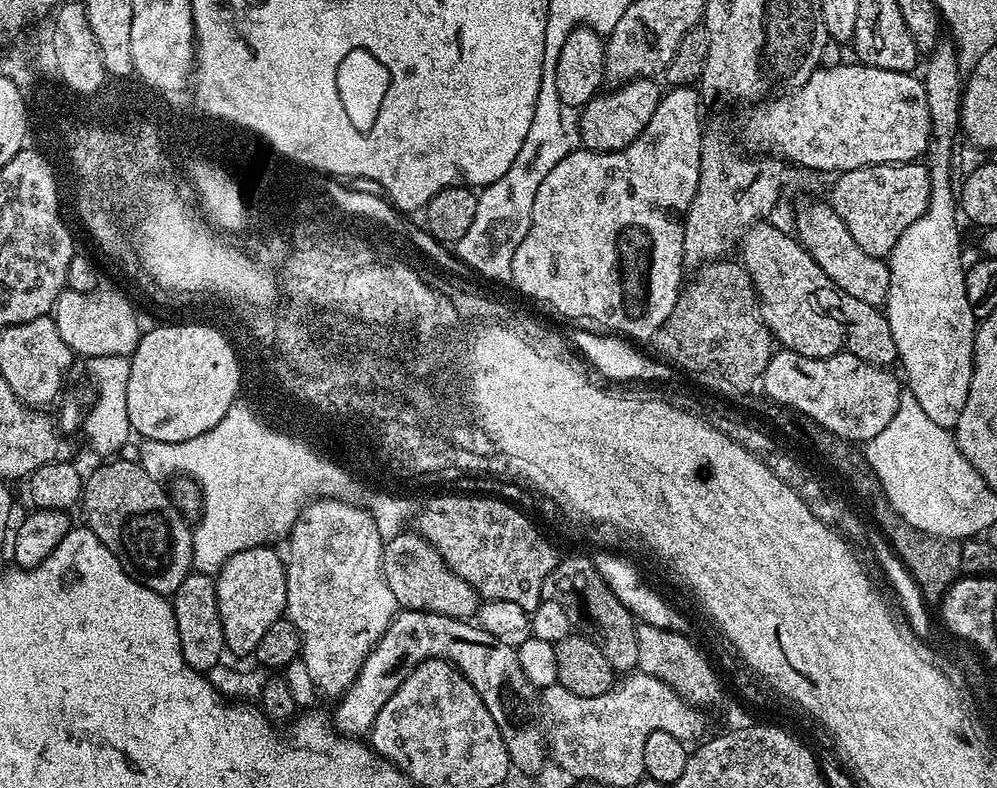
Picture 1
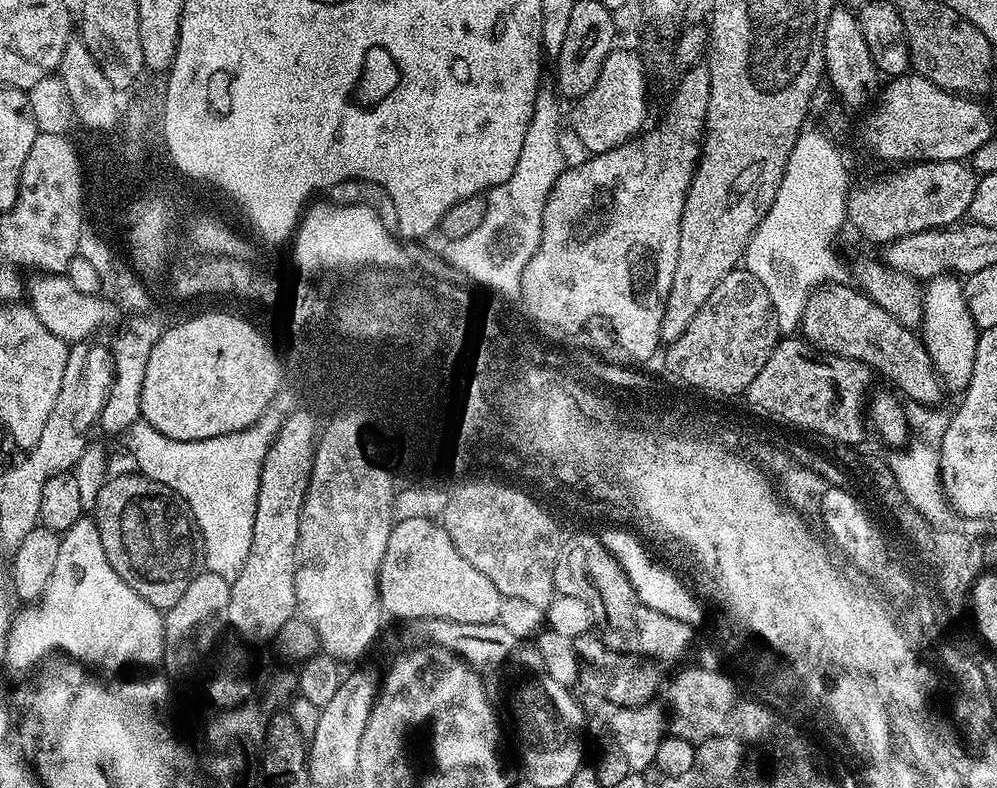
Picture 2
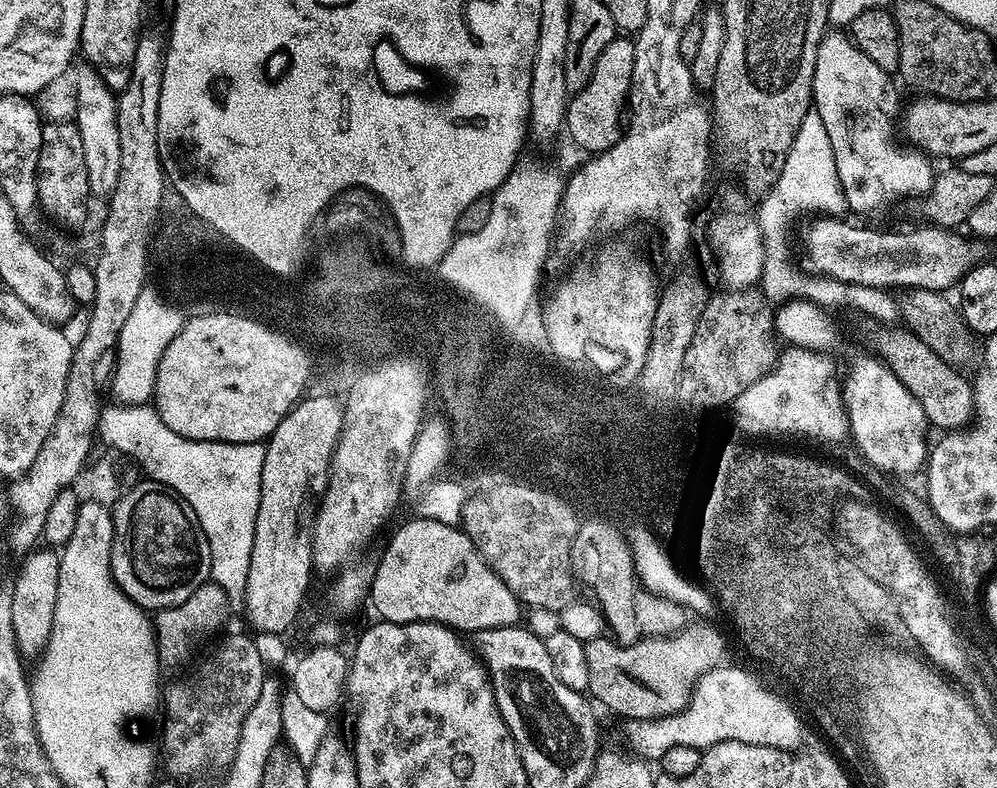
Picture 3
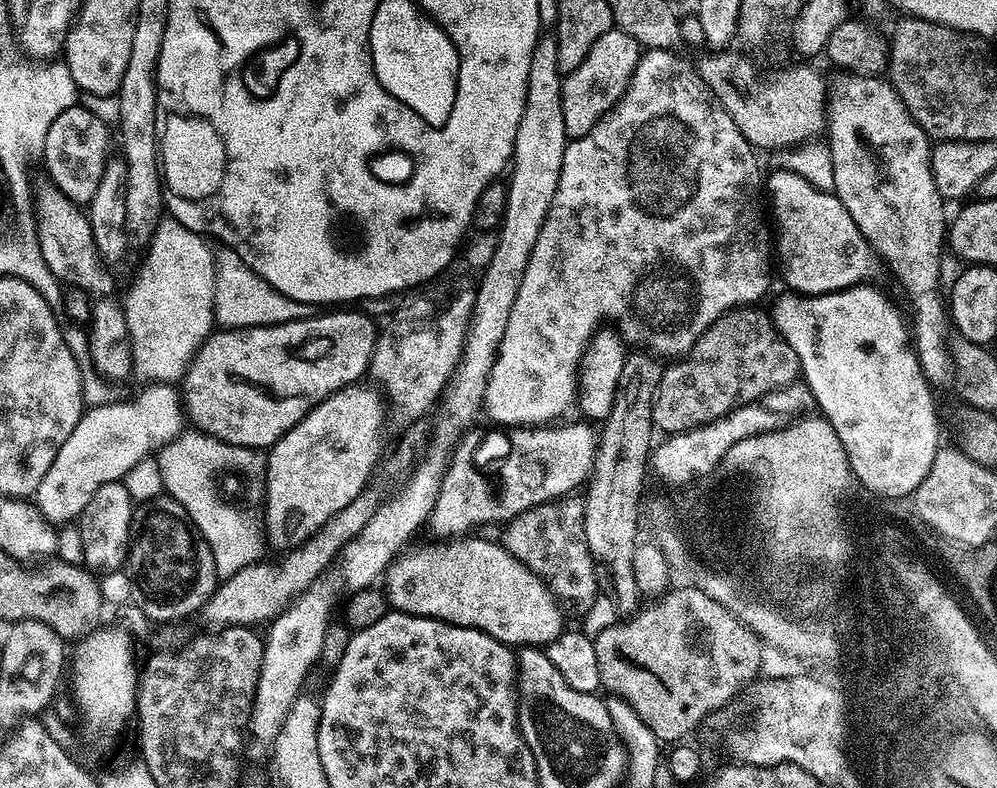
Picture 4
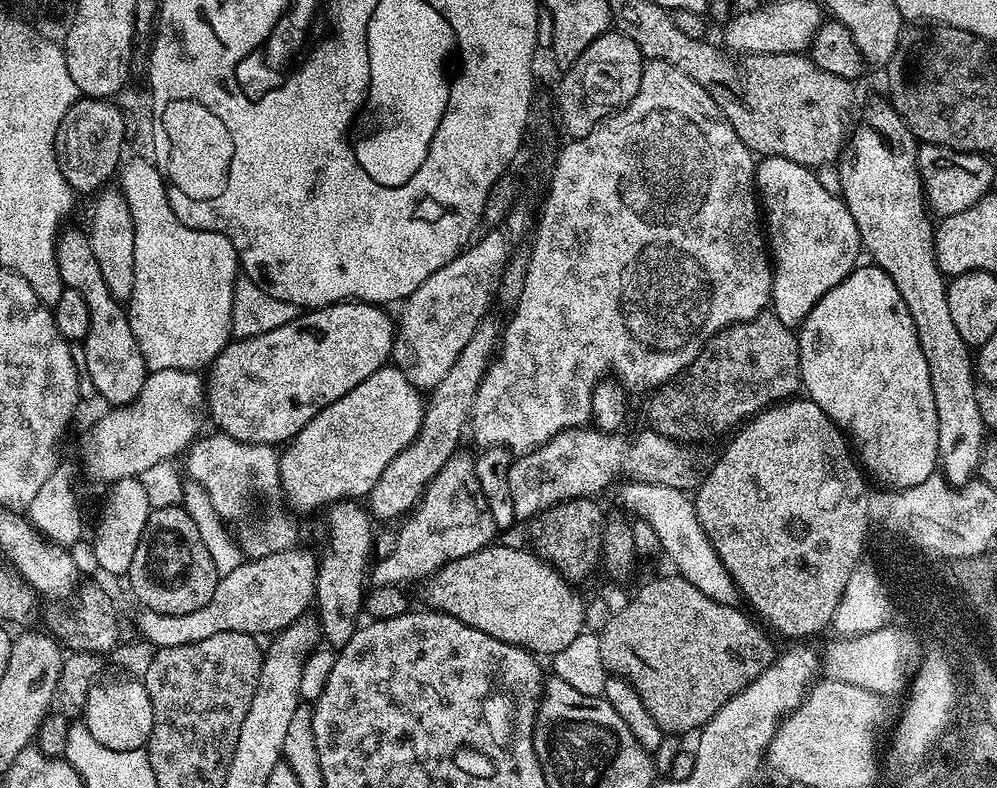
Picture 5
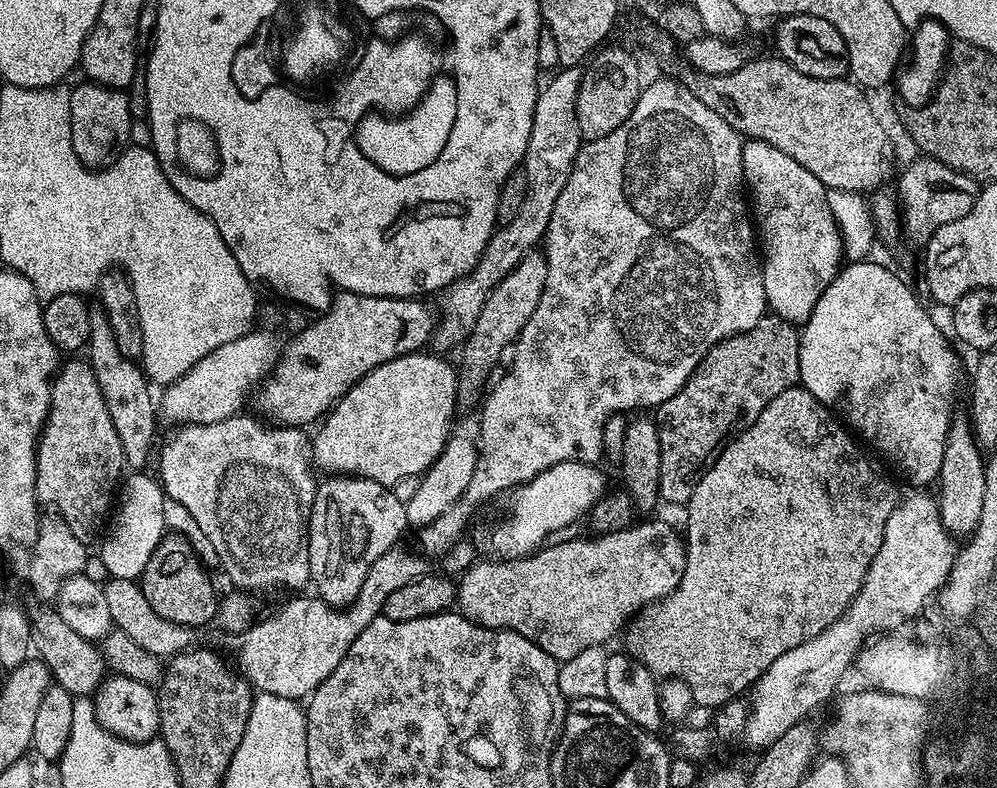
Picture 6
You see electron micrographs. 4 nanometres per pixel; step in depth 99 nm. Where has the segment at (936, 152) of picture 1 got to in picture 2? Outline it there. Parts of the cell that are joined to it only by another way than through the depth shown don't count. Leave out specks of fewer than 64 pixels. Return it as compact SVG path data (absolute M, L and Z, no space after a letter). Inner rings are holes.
M947 274L927 281L922 290L924 314L921 320L920 337L930 354L941 381L949 390L962 392L967 388L974 370L974 355L977 353L977 338L980 330L970 316L966 306L963 283Z

